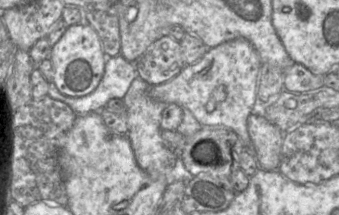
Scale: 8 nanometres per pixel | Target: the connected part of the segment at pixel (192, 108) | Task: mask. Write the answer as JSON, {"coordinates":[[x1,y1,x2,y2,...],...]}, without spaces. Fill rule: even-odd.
{"coordinates":[[237,38,209,48,204,56,171,81,150,86,148,96,157,102,176,103,190,111,203,127,228,127,238,134,246,149,252,151,248,117,257,98,262,61,250,41]]}

